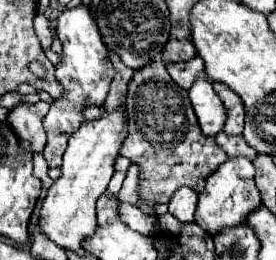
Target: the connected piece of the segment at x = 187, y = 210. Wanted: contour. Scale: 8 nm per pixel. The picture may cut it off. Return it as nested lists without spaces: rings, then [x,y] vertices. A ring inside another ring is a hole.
[[[180,188],[170,200],[170,214],[180,222],[194,222],[194,210],[198,204],[198,194],[190,188]]]

